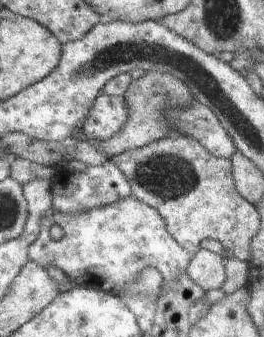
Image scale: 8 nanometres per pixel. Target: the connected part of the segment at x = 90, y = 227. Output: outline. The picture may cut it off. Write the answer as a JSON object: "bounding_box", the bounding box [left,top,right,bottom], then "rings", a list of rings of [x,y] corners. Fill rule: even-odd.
{"bounding_box":[28,196,192,297],"rings":[[[133,196],[76,215],[60,213],[56,207],[50,207],[50,211],[40,217],[38,238],[28,247],[29,260],[40,263],[44,269],[54,265],[81,287],[94,287],[120,297],[134,285],[134,281],[138,281],[146,267],[158,269],[164,278],[164,289],[174,291],[178,287],[176,279],[187,271],[192,257],[168,234],[158,211]],[[52,225],[64,230],[62,239],[52,239]]]}

